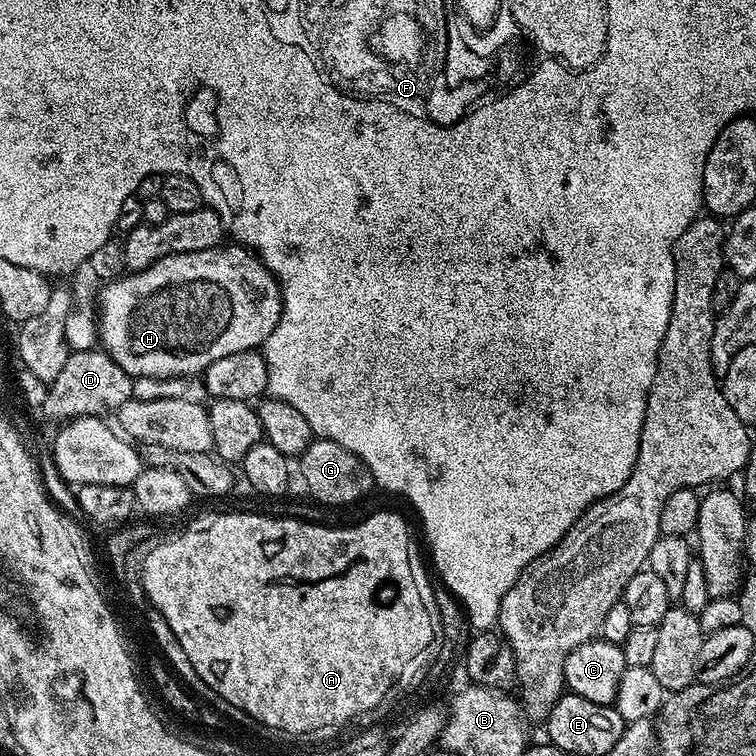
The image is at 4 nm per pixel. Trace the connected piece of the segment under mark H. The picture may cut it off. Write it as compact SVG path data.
M231 242L215 248L187 252L186 254L174 254L154 262L146 270L141 272L128 272L119 279L105 283L100 292L100 308L98 307L98 344L109 358L118 362L122 370L130 377L145 376L146 378L170 378L171 376L183 376L192 378L192 375L203 373L210 366L210 362L218 362L218 358L226 358L226 354L238 354L239 352L251 352L263 345L267 336L272 333L274 326L278 326L278 318L282 314L282 298L280 297L280 282L276 275L263 264L256 253L244 247L243 243Z

